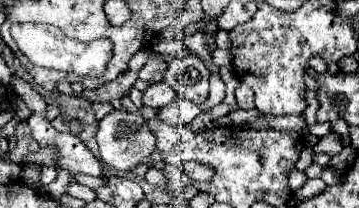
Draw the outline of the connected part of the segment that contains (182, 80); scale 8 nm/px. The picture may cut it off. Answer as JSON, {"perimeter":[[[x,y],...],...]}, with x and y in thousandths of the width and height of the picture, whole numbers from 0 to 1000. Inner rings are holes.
{"perimeter":[[[496,274],[485,284],[457,361],[457,399],[468,399],[490,457],[507,457],[540,495],[568,495],[579,476],[579,370],[585,341],[546,274]]]}

